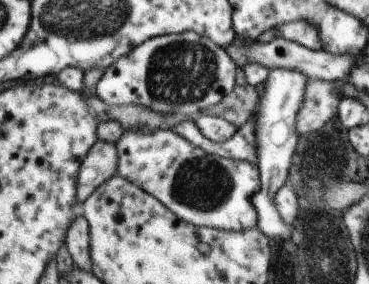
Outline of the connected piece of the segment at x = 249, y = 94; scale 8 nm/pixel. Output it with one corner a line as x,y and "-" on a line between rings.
237,85
224,101
209,108
208,113
213,116
225,117
239,128
252,116
258,98
257,89
254,86

